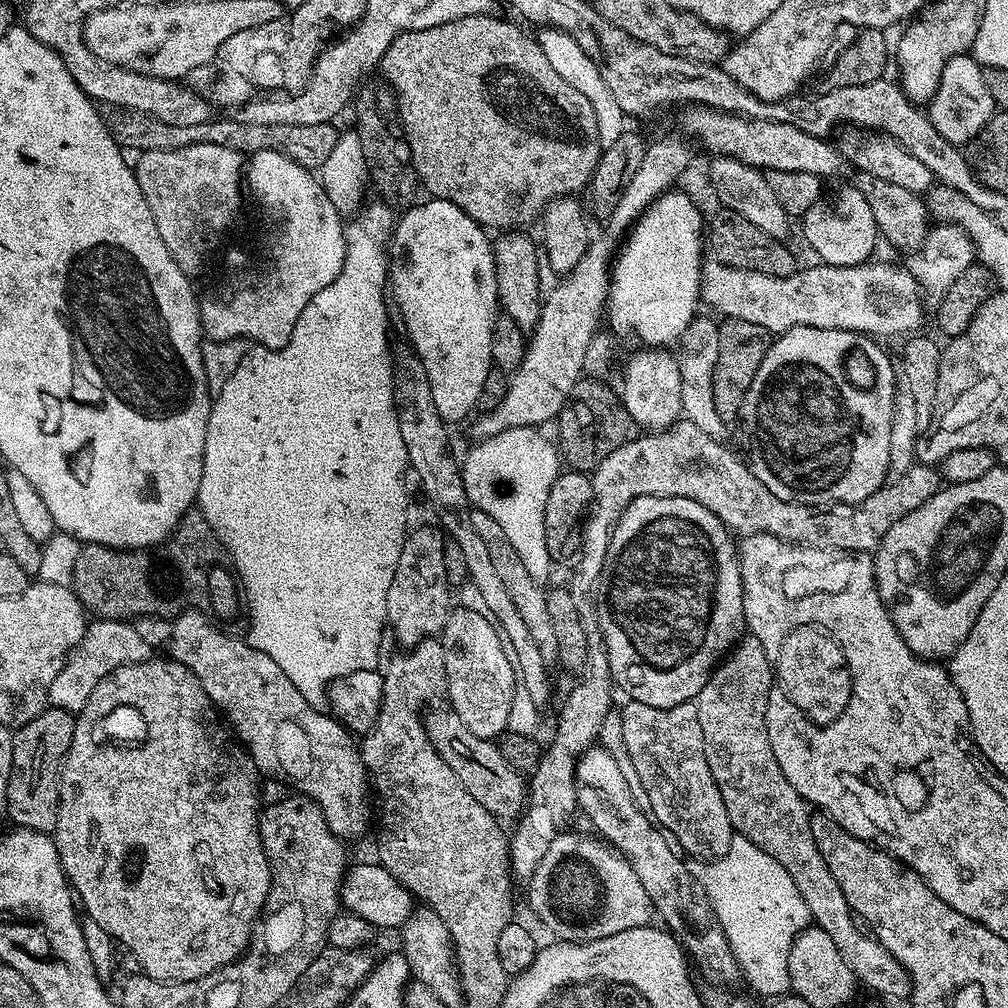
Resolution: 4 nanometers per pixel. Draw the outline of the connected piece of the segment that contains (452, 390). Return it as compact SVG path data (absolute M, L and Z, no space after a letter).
M435 198L425 201L409 207L392 232L390 296L400 307L404 328L412 339L410 347L426 366L434 406L438 406L438 414L445 422L453 422L477 411L486 374L494 368L490 338L498 301L493 241L454 202Z

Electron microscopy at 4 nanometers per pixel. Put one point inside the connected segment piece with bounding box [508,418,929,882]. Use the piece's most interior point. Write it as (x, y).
(682, 461)

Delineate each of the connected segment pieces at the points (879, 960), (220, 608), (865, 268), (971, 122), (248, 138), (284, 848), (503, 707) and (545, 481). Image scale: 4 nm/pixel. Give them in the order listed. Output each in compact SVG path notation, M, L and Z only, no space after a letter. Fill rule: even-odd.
M748 634L736 641L732 651L724 657L706 682L706 686L702 686L702 690L695 698L694 703L700 715L700 725L704 735L706 762L710 766L710 774L714 774L714 782L722 794L722 802L726 802L726 814L730 818L733 829L739 835L754 842L754 846L758 846L766 854L770 854L770 858L774 858L774 862L781 864L786 874L794 878L794 886L798 886L798 892L808 908L815 927L826 930L826 934L834 938L834 946L838 946L838 952L856 975L857 981L863 987L865 984L870 991L877 992L877 994L872 993L877 997L885 996L888 1000L907 1001L912 995L912 975L875 936L867 931L864 933L856 929L857 921L854 919L854 913L814 842L809 805L805 804L798 790L794 790L794 786L786 782L786 774L782 774L782 766L778 766L778 758L774 758L774 750L770 746L770 734L766 730L766 706L772 685L774 685L773 661L766 654L762 642L758 642L758 638Z
M198 510L185 514L175 532L159 545L159 552L160 556L152 556L156 554L148 550L121 550L101 544L84 544L78 558L74 558L70 587L80 599L81 606L101 620L132 622L141 616L161 616L164 620L171 620L179 612L189 610L203 612L224 626L232 626L228 624L236 624L239 620L241 623L245 619L246 601L236 570L226 559L215 530L204 521L204 516Z
M708 258L700 269L700 295L703 303L713 308L713 313L721 312L724 318L754 322L770 334L802 326L863 332L873 338L915 333L924 320L926 309L920 284L907 267L876 263L847 268L816 262L813 268L801 267L789 276L771 276Z
M971 54L955 56L946 62L938 82L938 90L926 105L926 111L934 130L938 130L938 134L942 134L946 142L957 146L967 145L997 111L998 107L994 98L990 96L986 88L984 71L985 69Z
M116 110L107 117L106 123L121 148L133 148L139 152L154 150L178 150L182 146L209 144L210 146L226 146L245 154L274 150L285 154L291 161L298 162L303 168L318 170L328 158L338 135L333 123L315 123L313 125L273 125L263 126L250 123L243 118L216 120L209 118L198 126L170 126L166 122L150 116L141 116L138 112Z
M301 794L291 795L274 801L269 808L267 805L260 813L260 841L270 866L272 888L268 892L268 909L258 920L264 932L257 934L268 940L272 952L288 948L288 956L296 964L296 972L292 972L294 985L328 944L330 922L341 907L340 884L349 860L344 853L345 841L331 832L315 801ZM268 928L288 928L288 932L268 932Z
M456 606L449 611L442 643L446 650L447 699L452 711L462 718L470 734L495 741L507 729L510 702L518 687L514 661L497 625L474 610Z
M511 428L502 430L490 438L473 443L468 457L462 460L464 485L468 502L473 508L482 510L502 526L506 538L510 538L510 546L522 558L522 566L533 574L548 572L554 567L554 561L546 546L546 500L550 495L556 477L562 472L562 457L557 445L543 436L543 431L536 428Z

